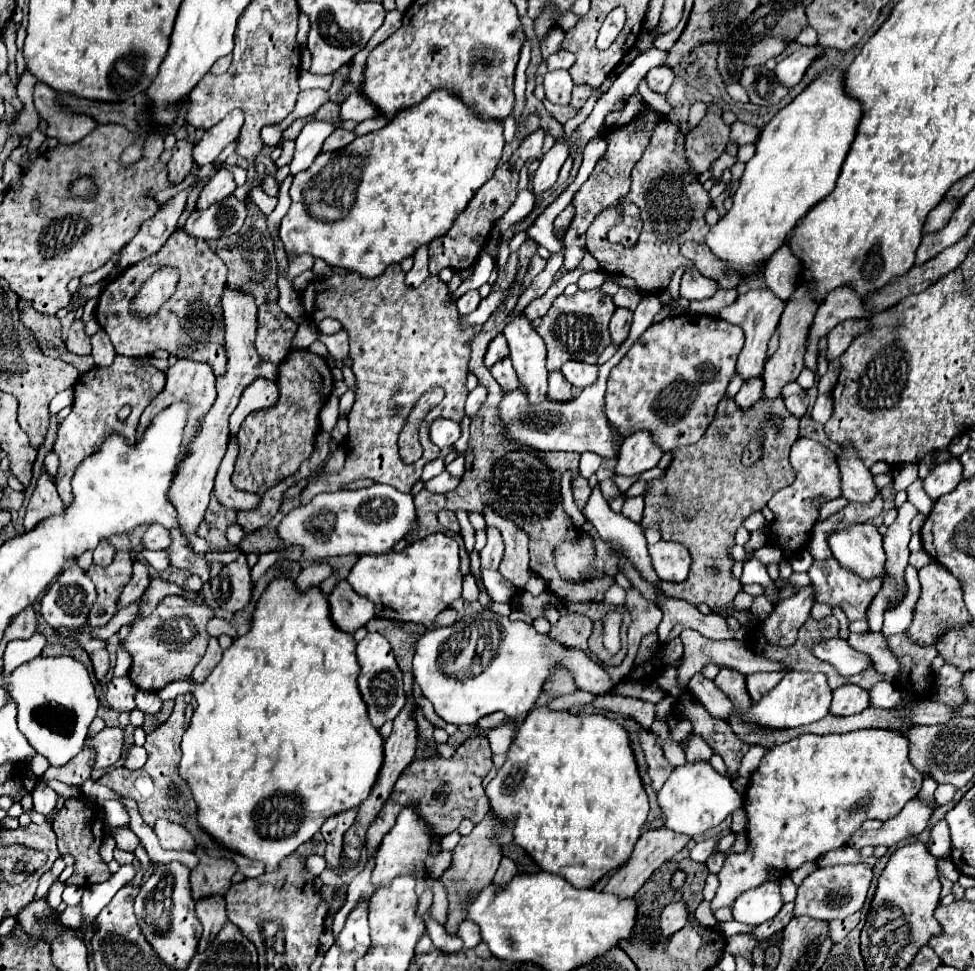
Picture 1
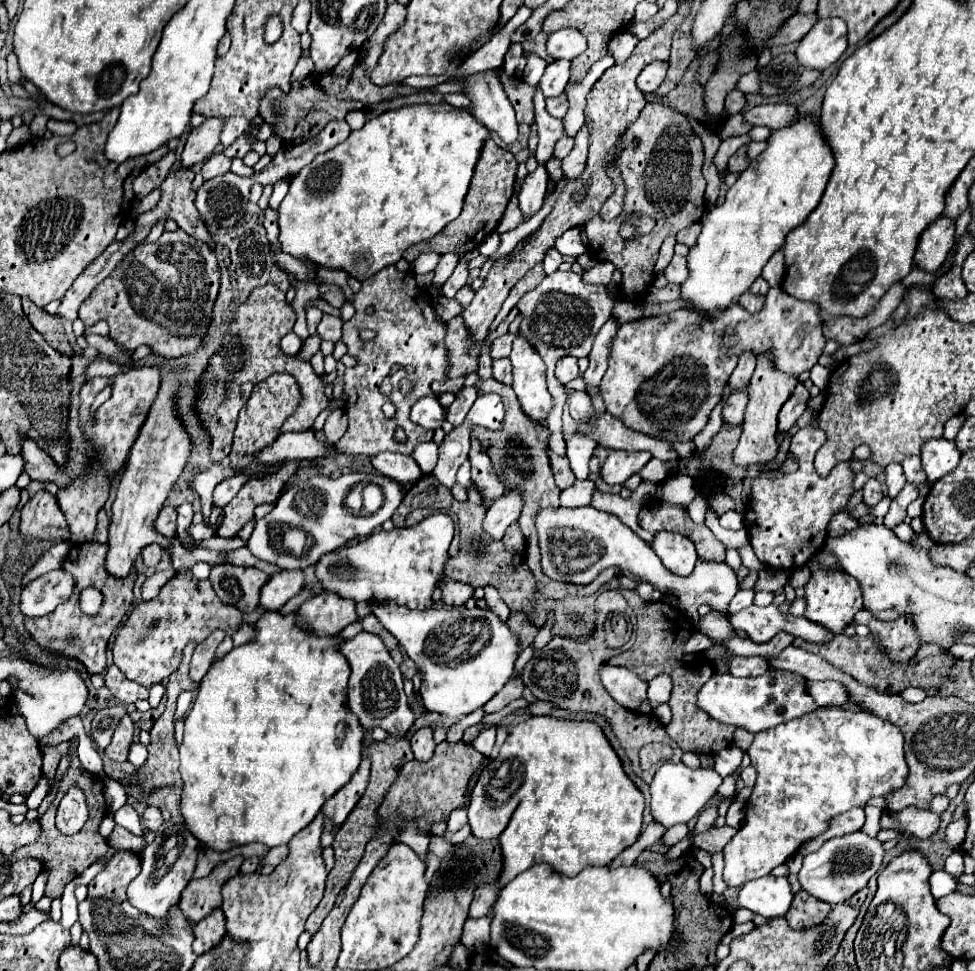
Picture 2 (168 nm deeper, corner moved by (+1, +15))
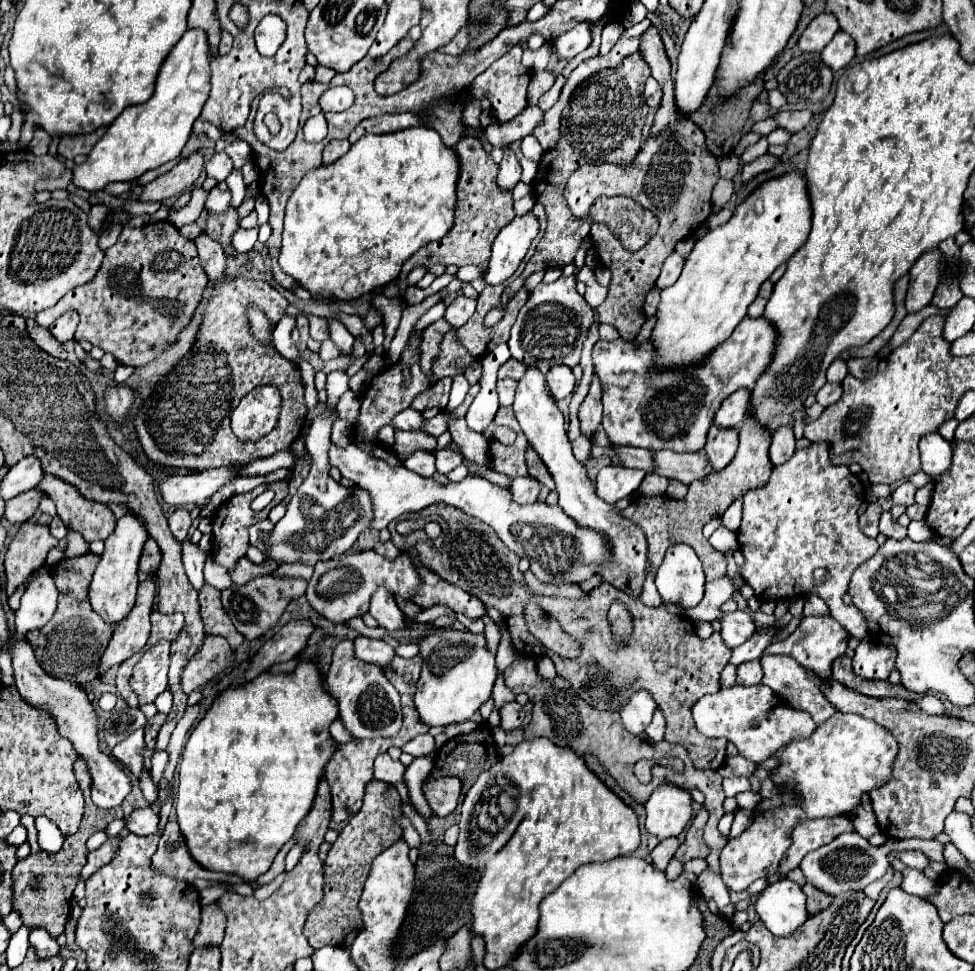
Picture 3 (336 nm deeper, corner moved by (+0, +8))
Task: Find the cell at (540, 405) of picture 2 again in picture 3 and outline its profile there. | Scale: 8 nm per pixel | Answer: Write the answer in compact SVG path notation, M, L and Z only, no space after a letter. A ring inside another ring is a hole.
M536 367L526 369L524 379L518 381L516 399L514 399L512 407L514 407L514 415L522 427L528 443L542 457L550 475L556 481L556 491L558 491L558 499L560 499L558 505L572 519L576 519L578 525L592 527L610 537L610 543L614 545L612 557L602 567L598 567L596 573L600 573L604 577L604 581L612 583L614 587L624 589L630 595L638 595L642 589L642 583L644 583L644 565L646 565L646 553L648 553L648 543L646 543L644 531L640 531L640 527L634 525L630 519L624 519L614 509L614 505L600 501L600 497L596 495L596 491L588 479L586 467L582 463L578 463L576 457L572 455L572 445L570 445L566 429L564 429L564 415L560 413L556 403L548 397L546 387L544 387L544 375L540 373L540 369L536 369Z

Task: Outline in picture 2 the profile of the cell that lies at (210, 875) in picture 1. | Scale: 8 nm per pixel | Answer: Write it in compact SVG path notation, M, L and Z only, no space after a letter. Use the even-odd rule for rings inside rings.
M235 856L229 862L219 864L207 878L191 880L183 894L181 894L181 910L183 914L195 924L209 916L215 908L221 906L221 888L223 884L239 874L239 866L243 862L243 856Z

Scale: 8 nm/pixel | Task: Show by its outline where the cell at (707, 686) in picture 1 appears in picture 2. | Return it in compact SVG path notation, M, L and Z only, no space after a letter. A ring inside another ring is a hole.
M775 668L757 678L735 678L729 672L713 674L699 690L697 704L699 710L707 712L713 720L735 728L743 728L753 734L801 718L817 708L815 700L811 700L811 696L807 694L801 676L793 676L793 672L783 672Z

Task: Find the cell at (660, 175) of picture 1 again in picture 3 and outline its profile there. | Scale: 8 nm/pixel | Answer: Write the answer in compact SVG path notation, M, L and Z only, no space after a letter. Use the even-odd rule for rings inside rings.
M650 27L644 35L642 35L642 43L640 43L640 51L646 59L646 63L650 65L652 69L652 77L662 85L662 91L664 91L664 97L662 97L662 103L660 103L660 109L656 111L656 119L654 119L654 125L650 129L650 135L644 139L644 145L642 149L636 153L634 161L630 165L612 165L608 161L604 163L586 163L582 165L580 169L574 171L574 175L568 179L566 183L566 201L572 211L572 215L576 219L586 219L590 215L590 209L594 205L594 201L598 197L616 197L616 195L624 195L624 197L632 197L634 201L638 201L644 209L650 209L658 221L660 221L660 227L658 227L658 233L636 253L622 253L622 245L620 241L616 239L616 235L608 229L606 223L592 223L592 231L590 231L590 239L592 239L592 245L596 249L596 255L600 259L600 265L610 269L612 271L612 283L608 287L608 297L606 301L596 309L598 313L598 319L600 323L610 323L614 325L622 339L634 339L646 319L644 315L644 299L646 299L646 293L656 285L656 279L660 275L660 269L662 269L662 263L664 259L674 251L674 245L682 239L686 239L688 235L692 235L706 219L708 215L712 213L712 201L710 201L710 195L712 195L712 189L718 181L718 161L716 157L704 147L704 135L700 129L690 129L692 125L692 119L684 119L684 123L676 123L676 119L680 119L680 111L676 111L676 103L672 103L672 77L670 77L670 59L664 51L664 43L660 39L660 33L656 31L656 27Z

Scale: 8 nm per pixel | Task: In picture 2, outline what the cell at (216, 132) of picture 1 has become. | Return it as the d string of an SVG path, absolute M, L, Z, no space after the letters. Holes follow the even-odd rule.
M205 120L199 128L193 128L185 148L181 152L181 166L183 168L191 168L203 160L207 160L215 146L219 144L219 128L223 128L223 124L219 124L219 120Z

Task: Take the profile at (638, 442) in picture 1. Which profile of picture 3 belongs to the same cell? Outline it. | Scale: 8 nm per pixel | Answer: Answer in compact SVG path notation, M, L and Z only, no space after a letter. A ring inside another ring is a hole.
M608 465L602 467L596 477L596 495L606 503L616 503L632 495L644 479L644 471L628 469L622 465Z

